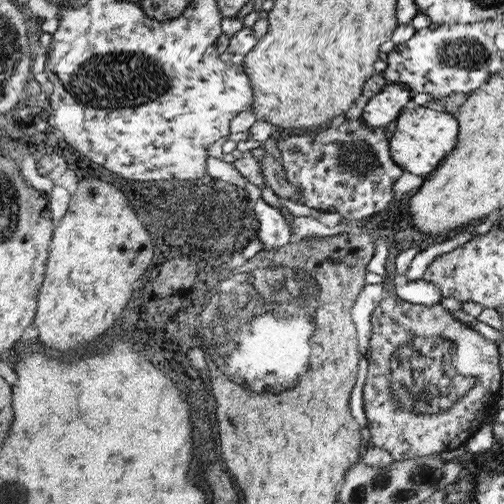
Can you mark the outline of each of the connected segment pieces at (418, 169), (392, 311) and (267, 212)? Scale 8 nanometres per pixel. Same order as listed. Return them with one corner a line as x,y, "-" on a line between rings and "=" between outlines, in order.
420,105
416,109
404,107
396,118
396,131
390,139
390,152
396,164
405,171
428,176
436,170
457,148
459,140
459,120
452,114
432,110
432,105
=
394,293
387,294
376,306
372,312
370,323
372,323
371,348
366,356
368,362
367,378
362,392
364,411
366,411
366,419
368,419
367,427
371,434
370,445
388,451
394,461
399,461
416,456
438,455
440,452
448,452
466,444
467,439
484,424
484,420
496,412
501,398
503,369
499,368
499,348
496,343
484,338
482,334
476,332
469,325
464,325
462,321
458,321
456,317
450,315
450,312
442,307
441,303
423,307
404,301
403,298
=
264,198
253,203
253,211
259,222
258,239
266,244
266,250
276,249
288,244
292,238
292,229
279,209
273,208

